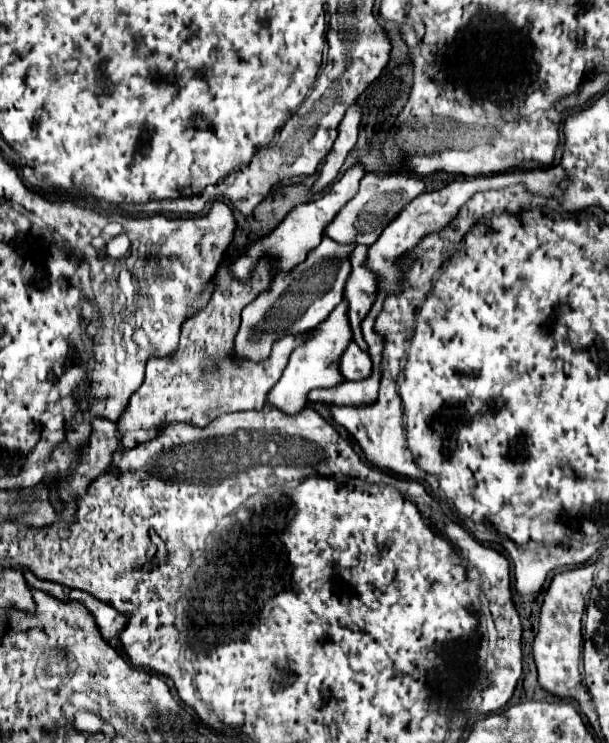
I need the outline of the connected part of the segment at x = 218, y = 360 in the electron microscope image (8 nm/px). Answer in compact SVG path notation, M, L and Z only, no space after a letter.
M225 258L223 264L217 270L217 288L205 306L205 310L197 312L195 316L187 318L181 326L181 340L179 348L171 358L157 358L151 356L145 370L145 382L143 386L131 396L127 410L123 412L121 420L109 422L105 418L93 420L93 434L89 440L89 446L83 448L83 460L77 466L77 470L67 478L57 482L59 496L65 502L65 510L61 514L53 512L49 506L49 490L47 484L39 484L29 490L29 494L37 494L37 504L31 504L29 520L21 520L25 526L31 528L43 528L51 526L59 520L75 520L77 510L77 498L83 496L89 488L89 484L109 472L113 468L113 454L119 450L131 450L137 444L155 438L165 426L171 424L191 424L197 428L205 428L211 420L225 412L243 412L243 410L263 410L265 398L269 390L275 386L275 382L281 378L283 366L287 364L287 358L295 346L301 346L307 340L307 334L297 336L285 336L279 338L263 362L251 362L251 360L235 360L233 356L233 338L239 328L239 314L241 310L253 302L263 290L269 290L271 286L271 274L267 274L267 262L259 262L255 270L255 282L251 286L243 286L243 282L235 282L231 278L231 258Z

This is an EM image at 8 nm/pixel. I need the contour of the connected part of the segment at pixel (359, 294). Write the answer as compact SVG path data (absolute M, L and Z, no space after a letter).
M357 246L351 254L351 266L353 272L347 280L345 298L349 300L349 322L353 328L353 340L359 344L359 348L367 350L367 342L363 342L361 334L361 322L371 310L375 302L375 294L379 292L377 274L373 270L367 270L367 246Z

